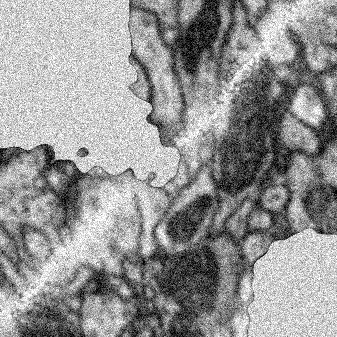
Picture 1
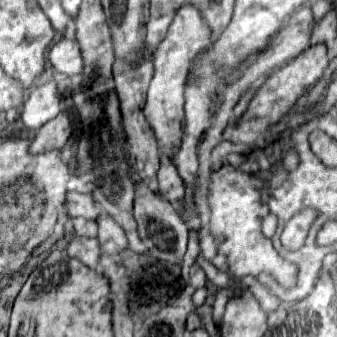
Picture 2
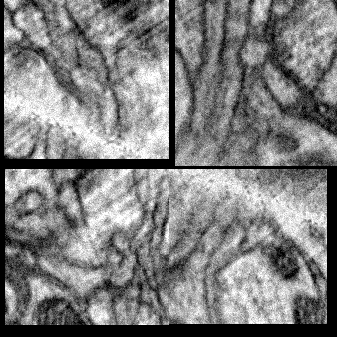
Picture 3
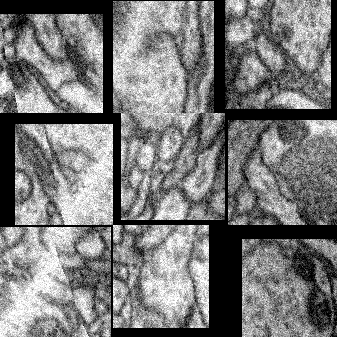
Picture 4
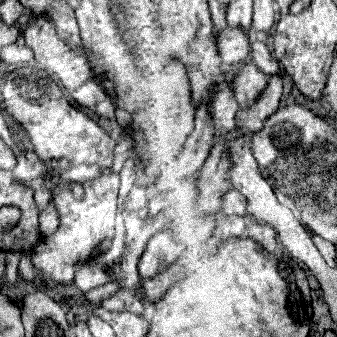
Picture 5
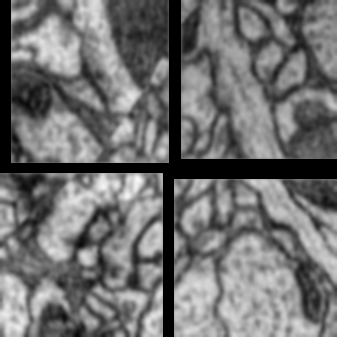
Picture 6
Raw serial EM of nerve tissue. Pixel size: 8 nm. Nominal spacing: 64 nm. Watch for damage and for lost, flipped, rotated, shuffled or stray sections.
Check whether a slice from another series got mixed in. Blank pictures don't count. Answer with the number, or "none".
none

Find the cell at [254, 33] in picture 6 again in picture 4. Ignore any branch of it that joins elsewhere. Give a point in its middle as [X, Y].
[240, 33]

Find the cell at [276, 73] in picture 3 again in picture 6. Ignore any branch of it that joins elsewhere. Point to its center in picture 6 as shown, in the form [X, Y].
[280, 28]

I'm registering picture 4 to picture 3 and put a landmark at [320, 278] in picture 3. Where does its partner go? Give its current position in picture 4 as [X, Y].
[336, 278]

